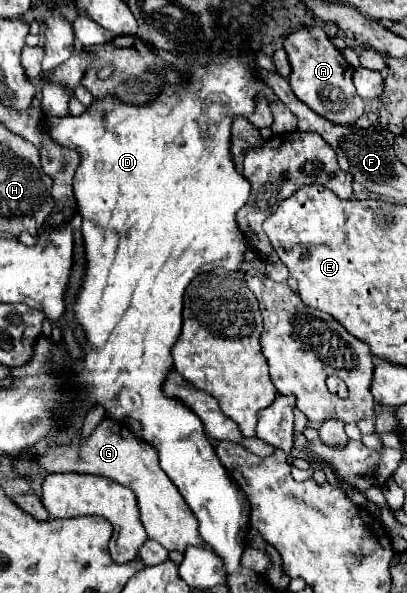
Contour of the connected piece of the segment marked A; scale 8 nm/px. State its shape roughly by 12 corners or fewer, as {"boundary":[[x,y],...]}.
{"boundary":[[321,27],[285,39],[297,99],[335,125],[365,113]]}

